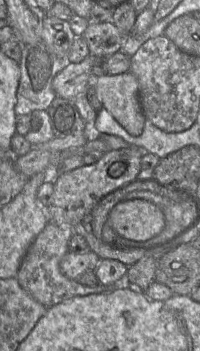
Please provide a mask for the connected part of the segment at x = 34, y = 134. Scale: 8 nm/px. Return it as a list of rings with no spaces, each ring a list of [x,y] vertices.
[[[46,110],[16,116],[16,133],[22,135],[33,147],[53,139],[54,133]]]

